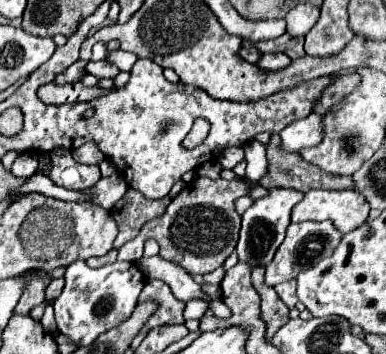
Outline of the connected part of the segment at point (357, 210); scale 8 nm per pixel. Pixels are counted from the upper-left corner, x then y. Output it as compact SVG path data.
M312 189L292 211L292 223L298 221L332 221L344 235L364 225L370 205L358 191Z

